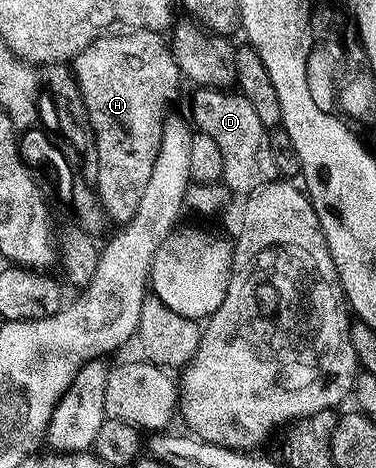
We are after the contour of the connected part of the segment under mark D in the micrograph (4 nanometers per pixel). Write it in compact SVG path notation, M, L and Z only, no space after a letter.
M197 89L193 95L193 119L197 122L196 130L211 137L219 149L222 158L221 179L234 196L248 197L260 187L278 178L275 161L271 161L269 131L259 121L251 101L239 93L230 93L225 89Z

